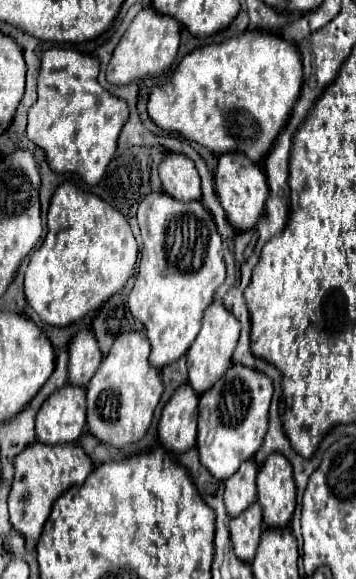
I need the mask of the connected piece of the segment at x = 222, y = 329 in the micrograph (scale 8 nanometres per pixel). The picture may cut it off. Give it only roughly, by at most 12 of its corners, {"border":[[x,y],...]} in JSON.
{"border":[[212,302],[186,352],[196,394],[230,368],[240,322]]}

